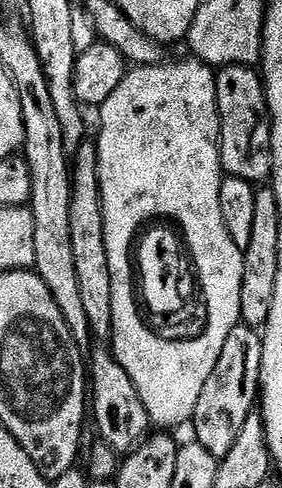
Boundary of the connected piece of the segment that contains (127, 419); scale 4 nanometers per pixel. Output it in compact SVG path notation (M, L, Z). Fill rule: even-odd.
M97 347L87 357L87 385L91 390L91 417L97 420L97 433L102 442L108 445L117 455L128 455L150 436L151 422L147 407L143 407L143 399L139 399L139 391L135 383L131 383L131 375L123 371L123 363L113 353L112 348Z

